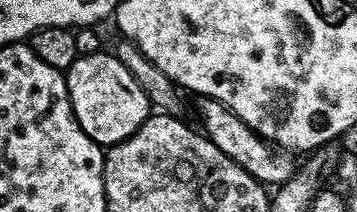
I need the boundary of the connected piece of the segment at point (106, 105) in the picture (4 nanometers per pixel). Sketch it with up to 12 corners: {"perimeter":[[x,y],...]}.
{"perimeter":[[114,53],[64,72],[74,119],[99,145],[123,143],[152,114]]}

